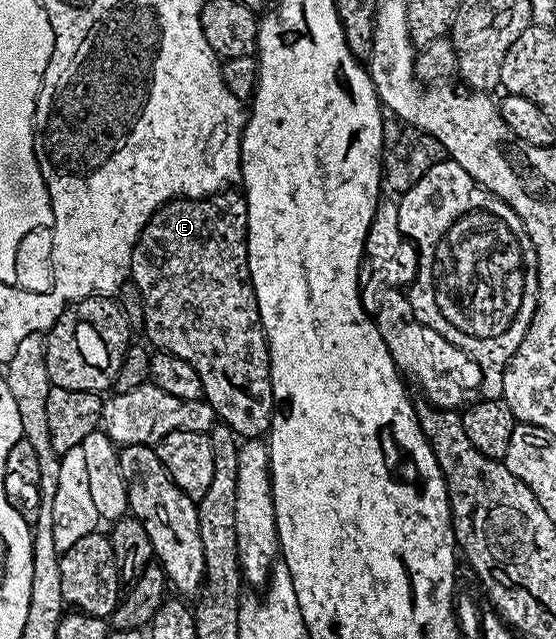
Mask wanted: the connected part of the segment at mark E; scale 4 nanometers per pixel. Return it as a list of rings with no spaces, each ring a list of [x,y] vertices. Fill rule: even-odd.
[[[226,190],[200,198],[178,198],[161,205],[135,242],[129,276],[143,298],[144,339],[154,349],[191,362],[195,374],[199,374],[199,382],[203,382],[203,398],[213,407],[220,423],[241,438],[264,437],[273,421],[275,405],[269,339],[265,336],[249,269],[244,195],[237,190]]]

